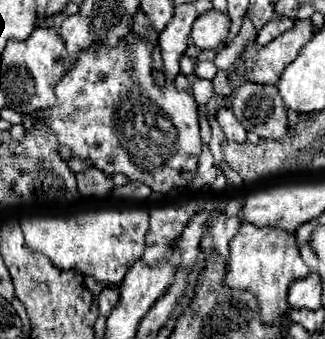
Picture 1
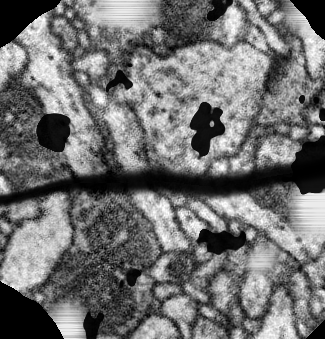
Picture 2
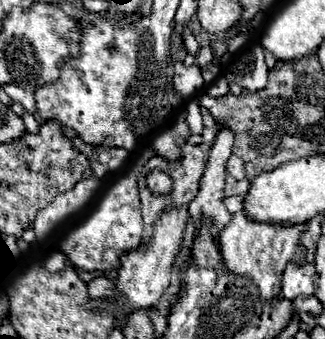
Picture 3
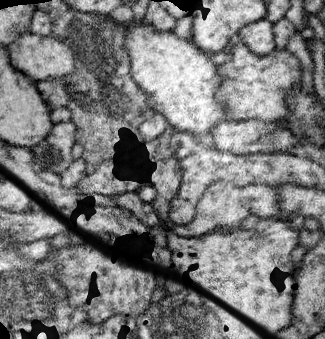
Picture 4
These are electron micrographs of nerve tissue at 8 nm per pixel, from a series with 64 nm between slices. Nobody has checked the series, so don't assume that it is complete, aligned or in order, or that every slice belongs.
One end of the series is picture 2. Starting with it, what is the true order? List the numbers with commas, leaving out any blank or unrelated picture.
2, 3, 1, 4

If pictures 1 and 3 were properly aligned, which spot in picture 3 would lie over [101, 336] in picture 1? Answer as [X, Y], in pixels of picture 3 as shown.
[90, 321]

